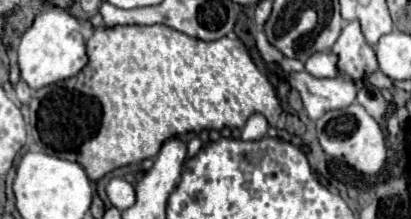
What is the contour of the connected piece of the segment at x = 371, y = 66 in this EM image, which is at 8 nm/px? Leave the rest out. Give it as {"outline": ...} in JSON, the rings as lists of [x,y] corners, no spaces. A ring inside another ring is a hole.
{"outline":[[[348,22],[344,26],[332,52],[338,54],[338,66],[350,78],[368,78],[370,72],[378,70],[374,46],[364,40],[358,22]]]}

